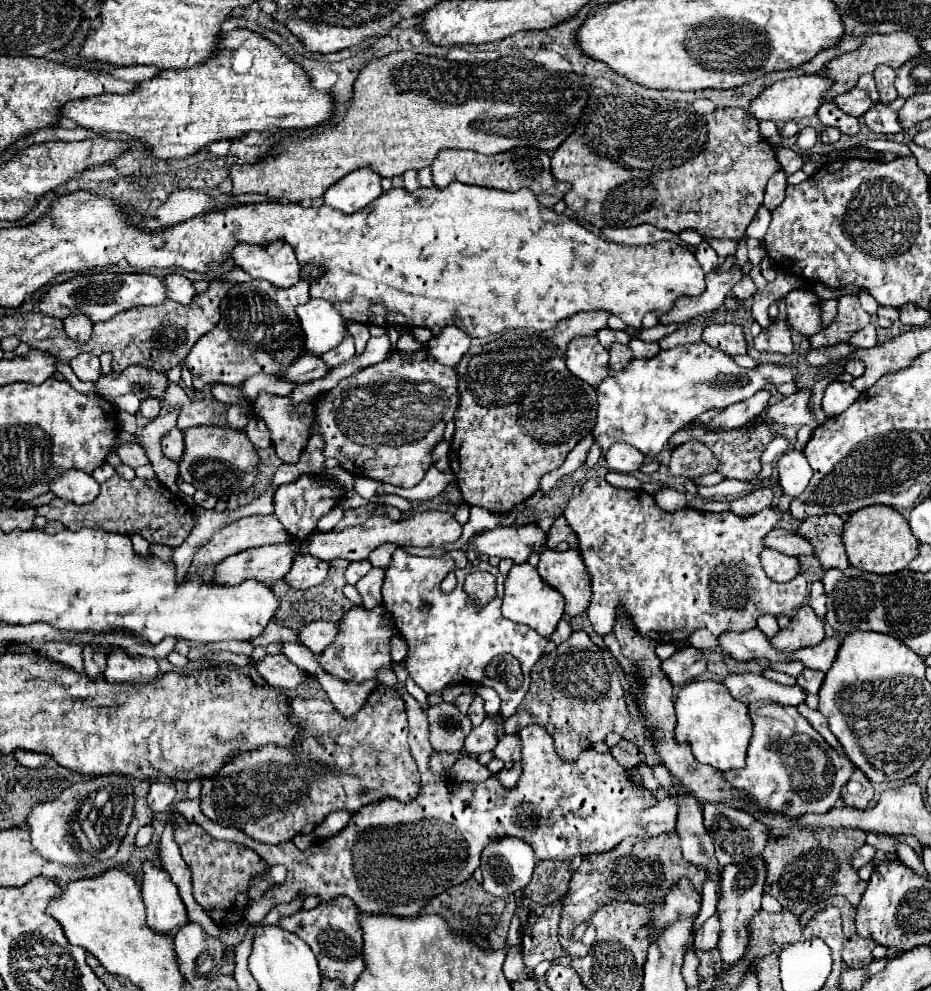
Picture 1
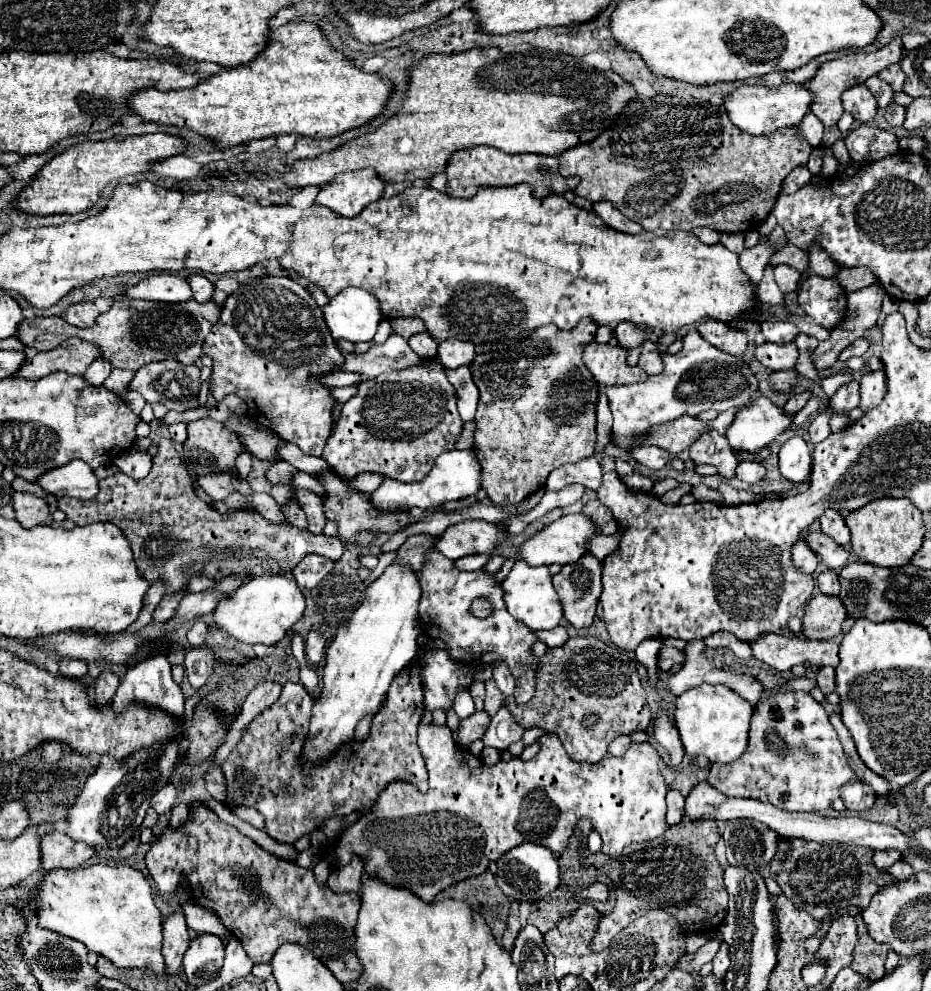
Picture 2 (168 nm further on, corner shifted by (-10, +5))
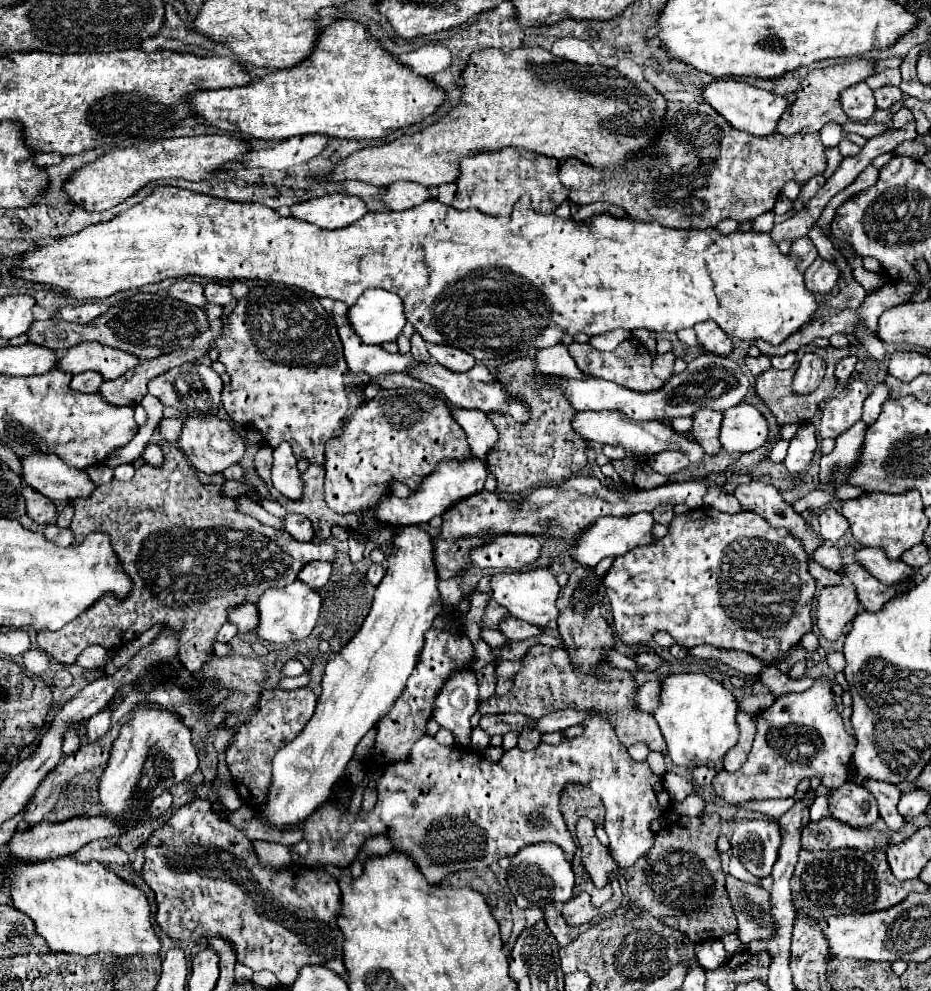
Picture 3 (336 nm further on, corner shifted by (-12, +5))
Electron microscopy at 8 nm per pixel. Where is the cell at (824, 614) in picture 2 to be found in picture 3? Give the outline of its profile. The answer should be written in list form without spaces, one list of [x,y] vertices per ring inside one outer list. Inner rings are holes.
[[[828,586],[820,590],[816,606],[816,626],[826,640],[838,640],[842,628],[858,614],[858,596],[852,586]]]

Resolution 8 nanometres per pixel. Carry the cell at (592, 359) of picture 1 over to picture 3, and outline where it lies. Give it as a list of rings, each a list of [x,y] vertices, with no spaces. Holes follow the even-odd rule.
[[[624,340],[614,352],[600,352],[600,350],[594,350],[590,344],[570,344],[568,348],[570,356],[574,358],[578,370],[582,370],[584,374],[590,374],[594,378],[602,378],[602,380],[610,380],[610,382],[616,382],[624,388],[630,388],[630,390],[636,390],[636,392],[652,392],[652,390],[660,390],[664,386],[662,380],[658,380],[654,374],[652,374],[652,356],[650,352],[646,350],[644,344],[636,342],[636,340]]]

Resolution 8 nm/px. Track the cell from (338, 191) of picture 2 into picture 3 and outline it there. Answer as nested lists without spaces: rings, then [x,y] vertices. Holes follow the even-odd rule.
[[[328,194],[322,198],[312,198],[290,208],[290,216],[310,222],[318,228],[344,228],[360,220],[368,212],[366,204],[358,196]]]

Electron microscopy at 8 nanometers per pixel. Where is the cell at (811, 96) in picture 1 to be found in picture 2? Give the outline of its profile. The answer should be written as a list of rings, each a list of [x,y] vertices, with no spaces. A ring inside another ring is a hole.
[[[786,82],[780,88],[766,86],[740,86],[726,96],[726,110],[730,120],[748,134],[768,134],[778,128],[796,126],[808,112],[814,102],[814,92],[806,84]]]

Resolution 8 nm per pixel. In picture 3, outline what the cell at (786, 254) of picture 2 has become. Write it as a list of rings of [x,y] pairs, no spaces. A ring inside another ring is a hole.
[[[816,258],[816,262],[806,270],[804,276],[808,290],[812,290],[814,294],[828,294],[836,286],[840,270],[834,260]]]

